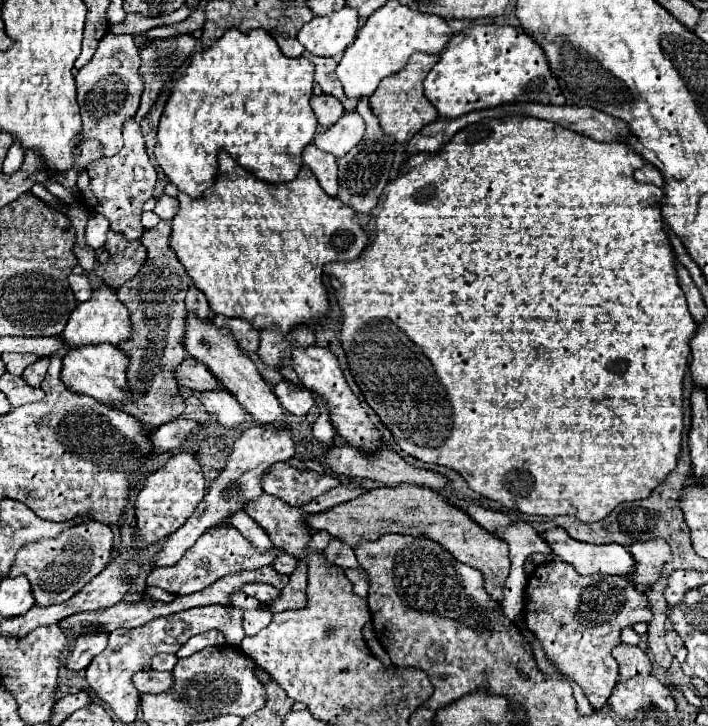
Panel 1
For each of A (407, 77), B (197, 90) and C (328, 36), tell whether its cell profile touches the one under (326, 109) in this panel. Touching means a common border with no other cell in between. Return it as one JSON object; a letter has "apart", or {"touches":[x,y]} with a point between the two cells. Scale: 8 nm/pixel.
{"A":"apart","B":{"touches":[313,111]},"C":"apart"}

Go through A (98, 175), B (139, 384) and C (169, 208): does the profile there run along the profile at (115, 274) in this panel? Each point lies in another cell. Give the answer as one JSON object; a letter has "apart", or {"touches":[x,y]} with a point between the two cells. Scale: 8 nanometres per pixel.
{"A":{"touches":[123,235]},"B":{"touches":[141,267]},"C":"apart"}

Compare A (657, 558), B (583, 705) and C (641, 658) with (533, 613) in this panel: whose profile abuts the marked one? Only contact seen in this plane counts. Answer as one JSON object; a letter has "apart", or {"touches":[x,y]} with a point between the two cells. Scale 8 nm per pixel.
{"A":{"touches":[634,585]},"B":{"touches":[582,691]},"C":{"touches":[614,657]}}

